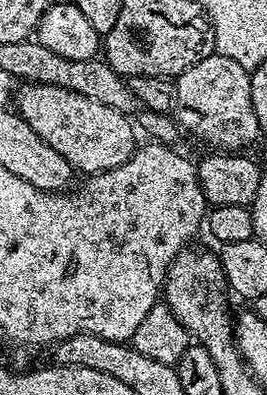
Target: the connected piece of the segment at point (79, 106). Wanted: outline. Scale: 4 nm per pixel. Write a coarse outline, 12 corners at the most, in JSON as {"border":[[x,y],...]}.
{"border":[[19,85],[16,113],[75,171],[136,149],[131,119],[100,100]]}

